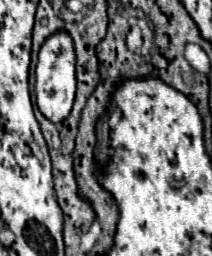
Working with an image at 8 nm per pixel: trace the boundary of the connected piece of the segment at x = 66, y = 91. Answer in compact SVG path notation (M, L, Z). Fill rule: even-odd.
M56 32L42 44L38 54L38 64L36 64L36 104L50 122L64 120L72 110L76 95L75 64L73 40L66 32Z

